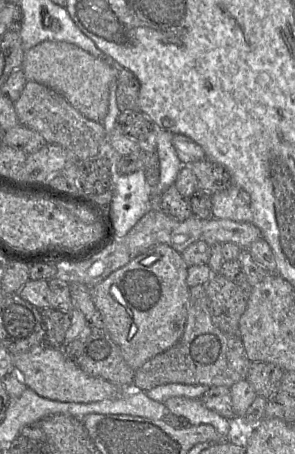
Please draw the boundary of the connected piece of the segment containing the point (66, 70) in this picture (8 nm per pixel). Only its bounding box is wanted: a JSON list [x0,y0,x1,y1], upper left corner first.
[21,41,123,122]

